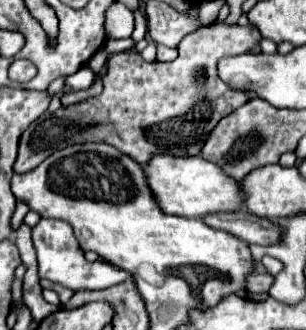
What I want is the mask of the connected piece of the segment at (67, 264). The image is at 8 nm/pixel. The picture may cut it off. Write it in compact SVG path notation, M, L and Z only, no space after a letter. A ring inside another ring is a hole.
M42 218L32 228L32 242L36 248L36 256L38 256L38 276L46 278L54 284L62 284L70 290L102 290L102 288L110 288L114 284L122 284L122 282L130 280L130 274L126 270L114 268L106 260L88 262L84 258L84 252L78 248L78 242L74 240L70 226L66 226L60 220Z

